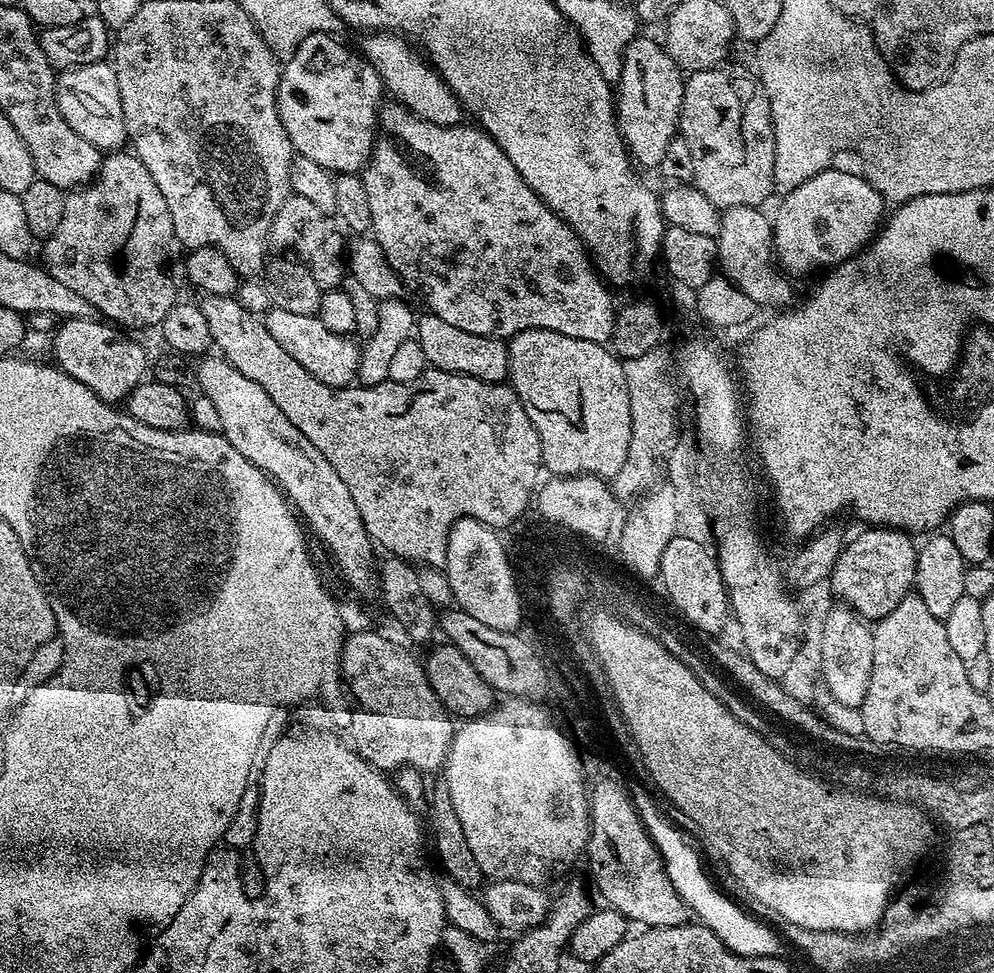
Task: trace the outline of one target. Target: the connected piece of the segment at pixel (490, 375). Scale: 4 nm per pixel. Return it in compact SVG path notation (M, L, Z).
M431 314L421 315L417 319L414 339L422 346L422 354L426 354L429 365L433 368L473 376L491 384L503 384L509 379L508 346L503 339L458 330L458 326L450 326L450 322L442 322L442 318Z

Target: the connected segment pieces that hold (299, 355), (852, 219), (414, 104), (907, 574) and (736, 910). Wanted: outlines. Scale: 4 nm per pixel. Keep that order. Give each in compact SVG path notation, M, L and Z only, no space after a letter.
M269 307L262 319L266 330L270 330L270 338L276 339L285 348L286 354L302 362L302 367L310 370L318 382L326 382L326 386L331 388L346 388L356 380L362 348L351 335L339 336L334 334L334 330L326 330L317 315L293 314L281 308Z
M839 166L814 174L814 178L802 182L802 186L787 193L783 199L776 216L774 212L774 252L783 271L793 277L808 276L811 272L820 274L835 268L851 256L857 256L872 243L886 219L886 201L880 197L878 190L874 190L874 186L863 175L843 172Z
M381 31L379 34L365 36L368 37L364 40L363 59L374 66L385 89L391 95L393 92L396 95L393 97L399 103L404 104L418 118L434 122L438 126L454 126L465 119L466 109L452 93L450 86L444 84L443 78L436 73L431 63L403 35Z
M868 526L856 537L849 539L842 551L838 562L832 571L830 587L837 596L837 601L843 602L847 607L852 608L859 616L864 617L869 622L875 622L886 618L902 598L906 598L913 591L916 582L916 553L917 545L912 545L913 537L907 532L902 532L898 528L882 528L879 526Z
M631 785L630 797L632 805L640 816L641 823L647 830L654 846L662 854L666 870L670 874L670 882L674 882L674 890L680 895L690 909L691 915L699 923L705 924L727 948L742 957L781 957L786 953L780 936L768 924L747 916L732 900L727 900L718 889L712 885L710 877L704 873L700 865L700 856L688 845L688 840L660 813L658 805L652 801L652 796L642 785Z

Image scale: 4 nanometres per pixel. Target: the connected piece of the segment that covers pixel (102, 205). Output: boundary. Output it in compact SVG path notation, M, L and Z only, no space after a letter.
M112 150L101 159L100 171L97 172L95 180L87 186L81 186L75 190L69 191L64 198L64 209L62 210L62 222L58 222L58 230L54 230L54 234L47 237L43 241L44 244L44 260L43 267L48 269L48 273L54 278L58 278L58 282L62 282L69 290L74 290L74 294L82 294L82 298L86 298L86 302L90 302L90 306L94 306L97 313L105 321L111 322L113 325L119 326L121 329L128 328L152 328L155 329L166 318L166 314L170 314L172 307L178 303L176 296L176 288L172 285L172 280L168 277L168 251L174 245L174 226L170 218L170 206L166 206L166 198L162 198L162 190L158 190L154 178L150 178L150 170L146 170L146 166L131 151L128 150Z

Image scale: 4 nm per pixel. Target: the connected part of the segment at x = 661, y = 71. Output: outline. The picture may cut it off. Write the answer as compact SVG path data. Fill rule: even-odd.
M637 38L628 45L614 103L620 135L641 169L659 169L666 158L667 147L678 135L684 81L681 68L672 61L668 51L657 41L655 44L652 40Z

